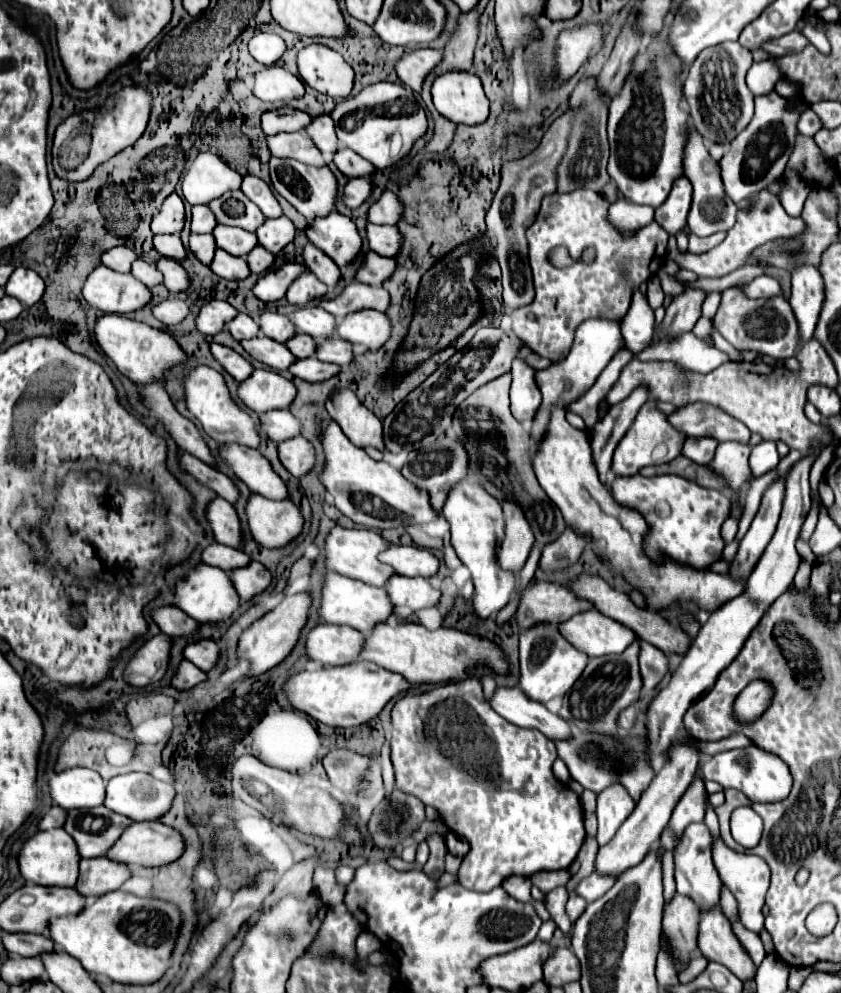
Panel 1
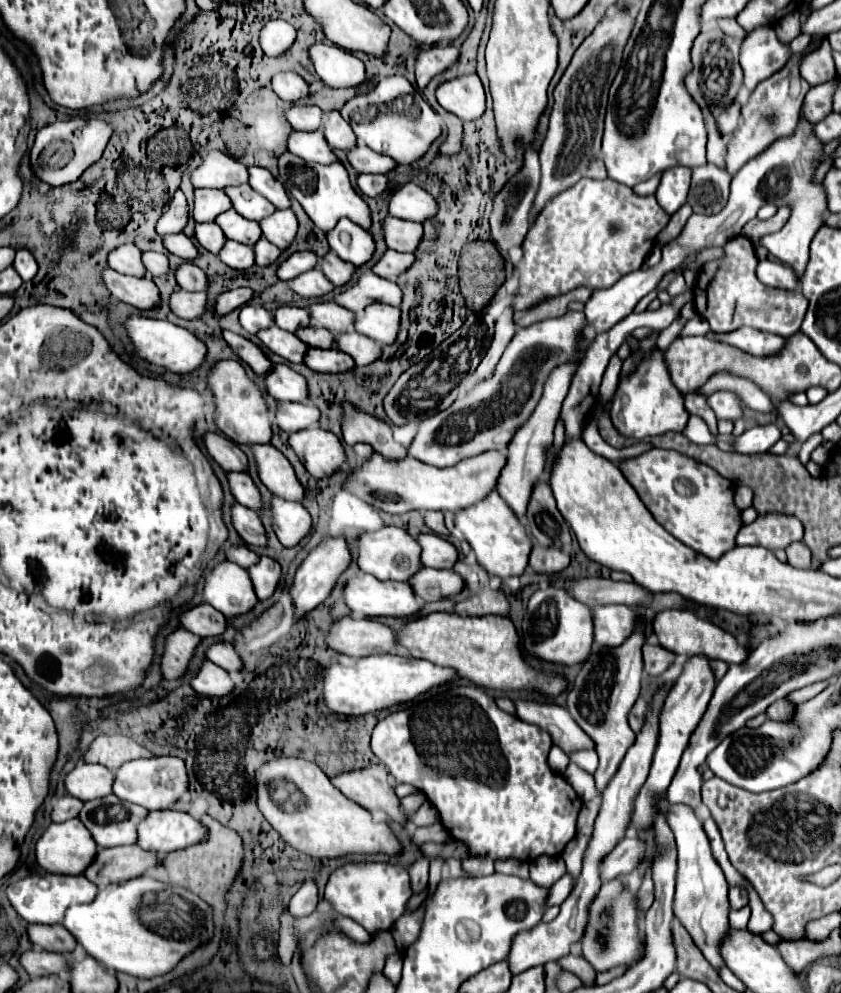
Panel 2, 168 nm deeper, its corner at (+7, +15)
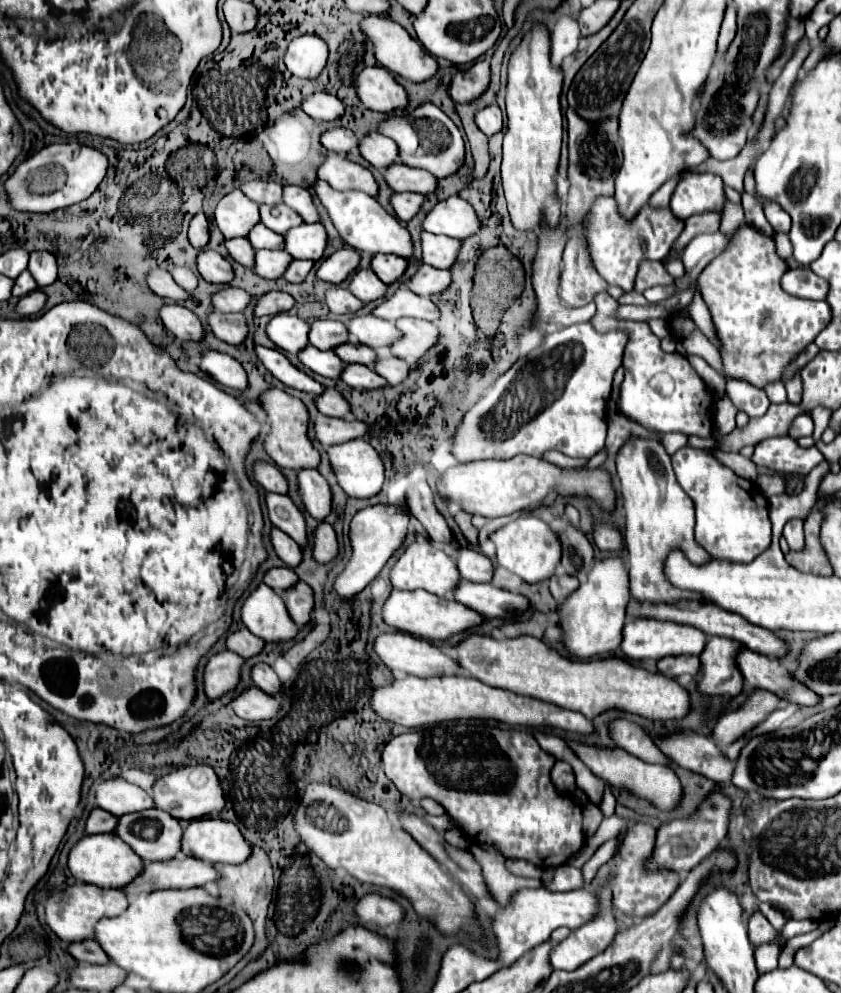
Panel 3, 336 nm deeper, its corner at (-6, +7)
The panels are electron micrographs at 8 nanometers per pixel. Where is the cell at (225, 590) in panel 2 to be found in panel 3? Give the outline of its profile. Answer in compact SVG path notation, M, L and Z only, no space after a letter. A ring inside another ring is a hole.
M263 583L243 601L241 621L263 641L285 641L297 633L297 625L287 615L283 599Z

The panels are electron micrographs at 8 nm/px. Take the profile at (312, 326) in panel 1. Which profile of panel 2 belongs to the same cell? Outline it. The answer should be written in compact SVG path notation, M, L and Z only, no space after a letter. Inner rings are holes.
M322 301L322 303L310 303L308 311L312 315L312 325L314 327L324 327L332 331L334 335L346 333L354 327L356 315L348 311L346 307L334 303L334 301Z

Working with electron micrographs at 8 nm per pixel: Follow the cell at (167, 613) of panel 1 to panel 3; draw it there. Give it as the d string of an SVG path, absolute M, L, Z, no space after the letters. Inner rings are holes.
M241 627L241 629L233 631L233 633L229 633L227 639L225 639L225 647L229 651L241 655L243 659L257 655L263 649L263 645L265 645L265 641L255 637L251 631L247 631L247 627Z

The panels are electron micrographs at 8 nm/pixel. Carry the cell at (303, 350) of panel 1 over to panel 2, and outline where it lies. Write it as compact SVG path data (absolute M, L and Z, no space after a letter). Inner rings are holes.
M306 327L306 329L298 329L296 335L308 343L310 347L318 347L318 349L332 349L334 347L334 335L328 329L322 327Z

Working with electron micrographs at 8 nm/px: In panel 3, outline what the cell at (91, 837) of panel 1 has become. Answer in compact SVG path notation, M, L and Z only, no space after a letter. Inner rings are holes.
M145 809L119 817L113 833L143 861L165 861L179 853L179 837L183 829L169 813Z

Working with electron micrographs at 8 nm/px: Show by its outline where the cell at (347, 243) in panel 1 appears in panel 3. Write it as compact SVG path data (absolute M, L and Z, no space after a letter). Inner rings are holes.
M375 253L371 257L371 271L383 281L383 283L393 283L395 279L401 277L401 273L407 267L407 259L399 257L399 255L383 255L383 253Z

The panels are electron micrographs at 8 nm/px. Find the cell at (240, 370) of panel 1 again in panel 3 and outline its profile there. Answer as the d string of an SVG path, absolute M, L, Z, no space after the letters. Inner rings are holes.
M255 345L255 353L259 357L259 361L265 365L265 369L279 379L283 385L305 391L305 393L321 393L323 385L313 381L309 375L305 375L303 371L299 371L297 367L293 367L289 363L289 359L277 351L277 349L265 349L261 345Z

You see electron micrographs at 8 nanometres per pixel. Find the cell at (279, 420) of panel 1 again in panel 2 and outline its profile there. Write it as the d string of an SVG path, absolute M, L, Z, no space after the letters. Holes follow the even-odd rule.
M290 401L278 403L276 423L286 433L294 433L294 431L300 431L300 429L316 427L318 425L318 419L320 419L320 413L318 413L318 407L316 405L290 403Z

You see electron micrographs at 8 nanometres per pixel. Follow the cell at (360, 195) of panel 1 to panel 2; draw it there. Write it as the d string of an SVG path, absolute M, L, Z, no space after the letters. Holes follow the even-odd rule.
M358 175L358 187L368 197L378 197L388 189L388 177L386 175Z

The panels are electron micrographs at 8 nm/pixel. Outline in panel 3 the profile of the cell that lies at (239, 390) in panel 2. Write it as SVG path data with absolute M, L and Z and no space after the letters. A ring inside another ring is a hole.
M267 389L259 395L259 405L267 415L267 437L265 437L265 451L267 455L279 465L289 469L315 469L319 465L319 453L311 445L307 437L307 409L305 405L287 395L281 389Z

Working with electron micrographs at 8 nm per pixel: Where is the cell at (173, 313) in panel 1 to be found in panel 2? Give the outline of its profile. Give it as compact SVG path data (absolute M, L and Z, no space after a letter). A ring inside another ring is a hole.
M174 291L170 297L172 311L188 321L200 319L208 311L208 295L206 293L190 293L190 291Z

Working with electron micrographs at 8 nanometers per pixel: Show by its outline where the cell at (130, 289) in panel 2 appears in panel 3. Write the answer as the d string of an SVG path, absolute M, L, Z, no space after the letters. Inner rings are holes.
M177 303L163 305L159 309L159 317L163 325L179 339L201 339L203 337L201 321L183 305L177 305Z

